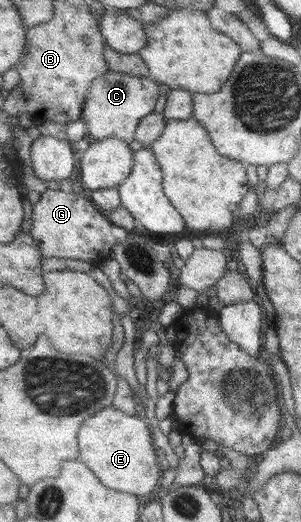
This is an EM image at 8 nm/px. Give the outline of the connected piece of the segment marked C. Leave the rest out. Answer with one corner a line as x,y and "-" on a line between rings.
107,72
94,82
86,103
83,121
88,134
96,140
119,138
125,143
135,141
135,130
141,118
152,114
159,96
159,82
151,77
131,76
123,72

